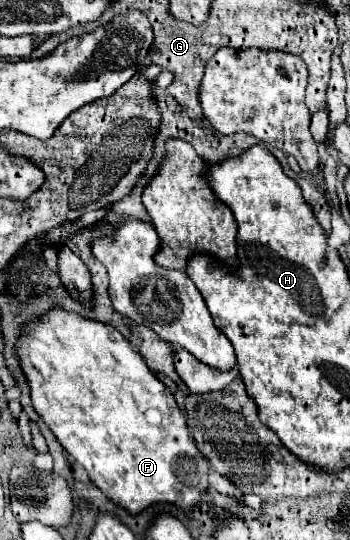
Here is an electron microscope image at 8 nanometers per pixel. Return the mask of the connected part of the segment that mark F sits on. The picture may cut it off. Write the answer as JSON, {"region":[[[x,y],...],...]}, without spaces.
{"region":[[[56,306],[20,328],[16,358],[28,380],[34,410],[110,500],[132,514],[154,502],[172,502],[186,510],[200,502],[200,494],[208,488],[208,462],[190,440],[186,420],[170,390],[148,370],[136,346],[116,328]]]}

